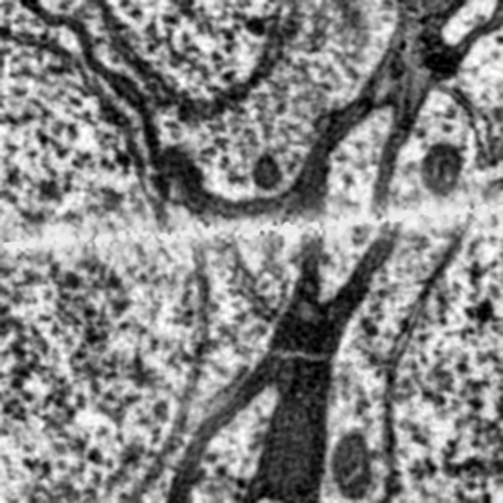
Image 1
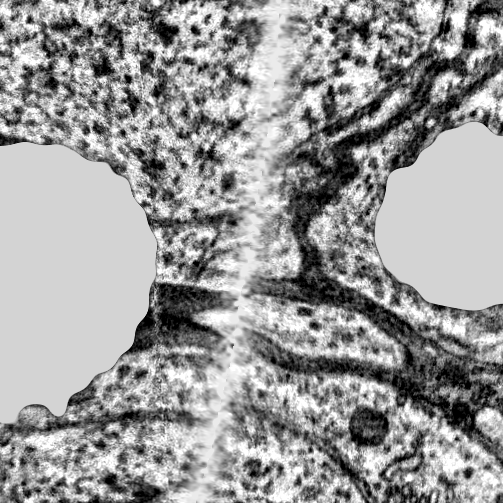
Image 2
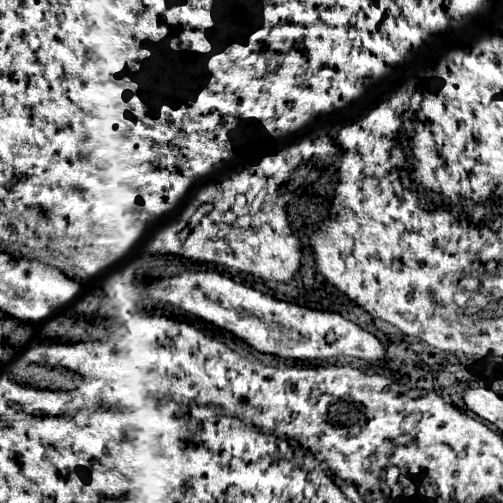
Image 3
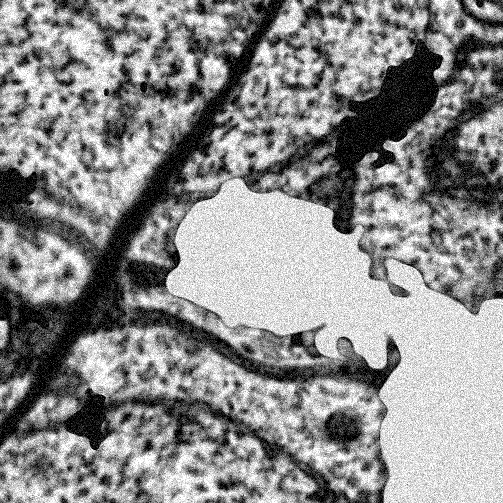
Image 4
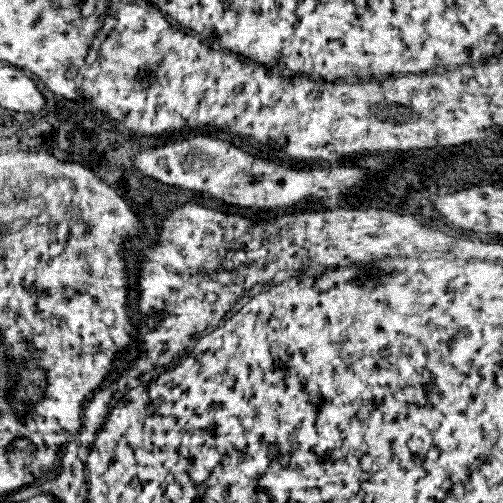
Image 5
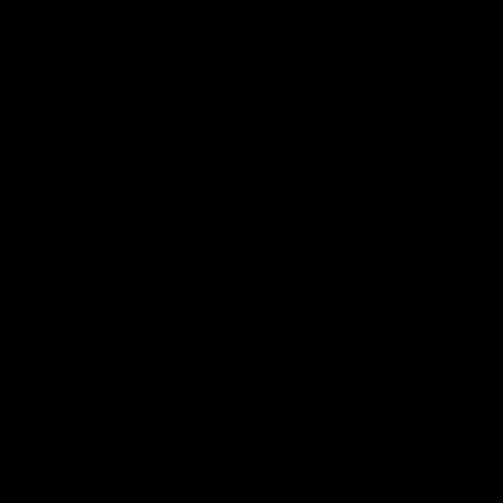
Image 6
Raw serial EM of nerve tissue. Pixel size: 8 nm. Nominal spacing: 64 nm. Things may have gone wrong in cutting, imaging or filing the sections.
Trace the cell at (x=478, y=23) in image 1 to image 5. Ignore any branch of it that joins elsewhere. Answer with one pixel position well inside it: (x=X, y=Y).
(x=9, y=87)

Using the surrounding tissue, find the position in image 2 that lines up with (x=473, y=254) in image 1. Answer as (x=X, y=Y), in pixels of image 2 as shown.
(x=297, y=452)

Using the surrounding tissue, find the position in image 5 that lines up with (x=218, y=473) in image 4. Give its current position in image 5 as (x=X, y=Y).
(x=254, y=7)

